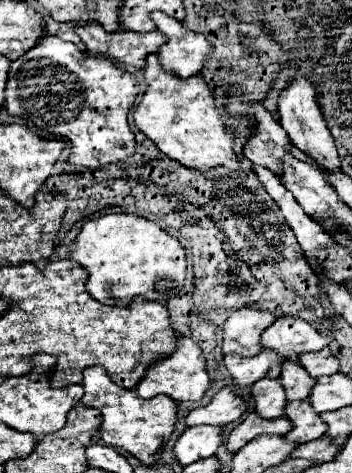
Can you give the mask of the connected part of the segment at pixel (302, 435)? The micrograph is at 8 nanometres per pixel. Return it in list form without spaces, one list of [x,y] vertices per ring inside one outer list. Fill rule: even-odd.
[[[307,400],[289,402],[285,406],[285,418],[293,424],[293,428],[283,436],[287,442],[311,442],[315,438],[321,438],[327,430],[327,424],[319,418],[319,414],[313,412]]]

